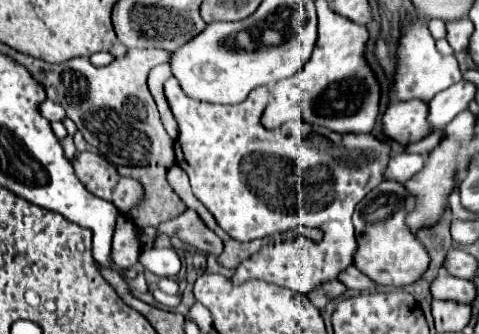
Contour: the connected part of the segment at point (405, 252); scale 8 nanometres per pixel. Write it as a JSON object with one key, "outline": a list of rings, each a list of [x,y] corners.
{"outline":[[[384,181],[356,205],[354,227],[358,237],[358,251],[354,265],[378,285],[406,287],[416,283],[428,271],[430,255],[426,247],[410,229],[406,229],[406,217],[414,209],[414,203],[416,199],[402,183]]]}

